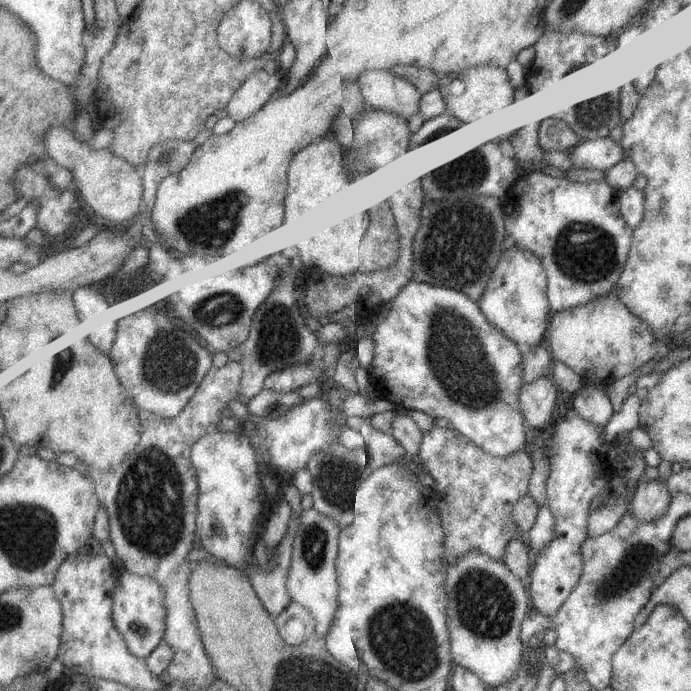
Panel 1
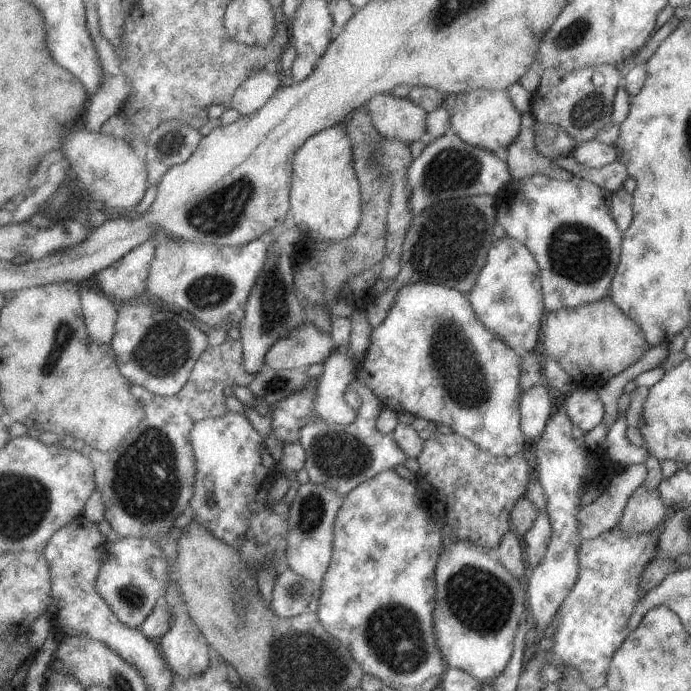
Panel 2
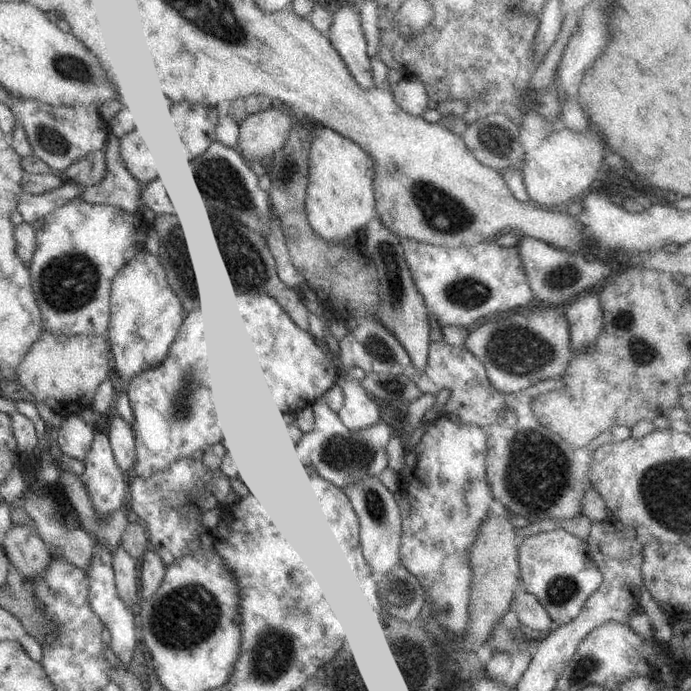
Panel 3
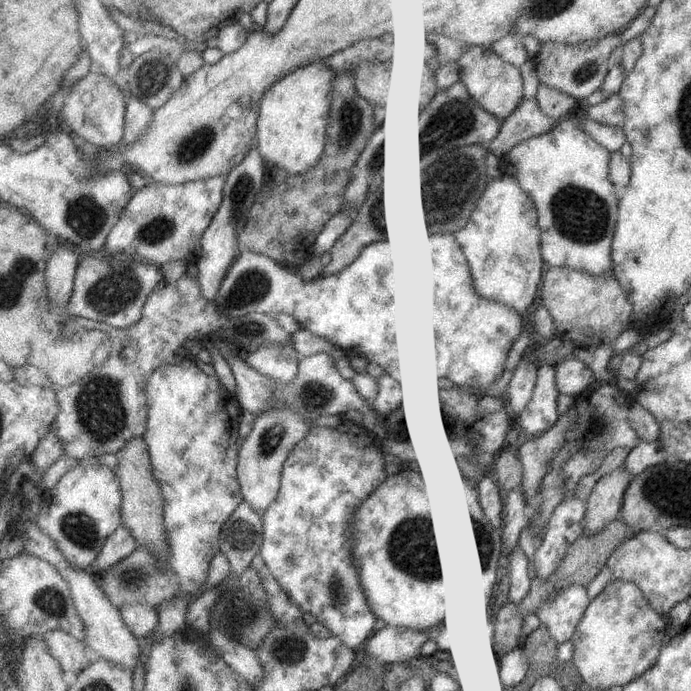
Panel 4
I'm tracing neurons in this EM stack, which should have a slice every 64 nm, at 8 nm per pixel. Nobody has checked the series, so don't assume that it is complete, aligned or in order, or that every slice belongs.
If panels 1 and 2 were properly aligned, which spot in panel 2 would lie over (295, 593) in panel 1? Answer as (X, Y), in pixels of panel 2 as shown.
(288, 567)

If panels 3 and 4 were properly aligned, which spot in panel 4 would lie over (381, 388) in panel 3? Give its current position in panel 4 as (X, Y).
(249, 329)

